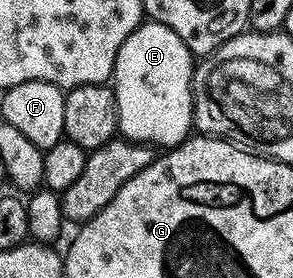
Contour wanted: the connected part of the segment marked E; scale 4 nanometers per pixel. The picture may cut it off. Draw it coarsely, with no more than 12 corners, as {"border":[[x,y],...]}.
{"border":[[153,21],[122,43],[121,138],[177,147],[194,127],[195,56]]}

